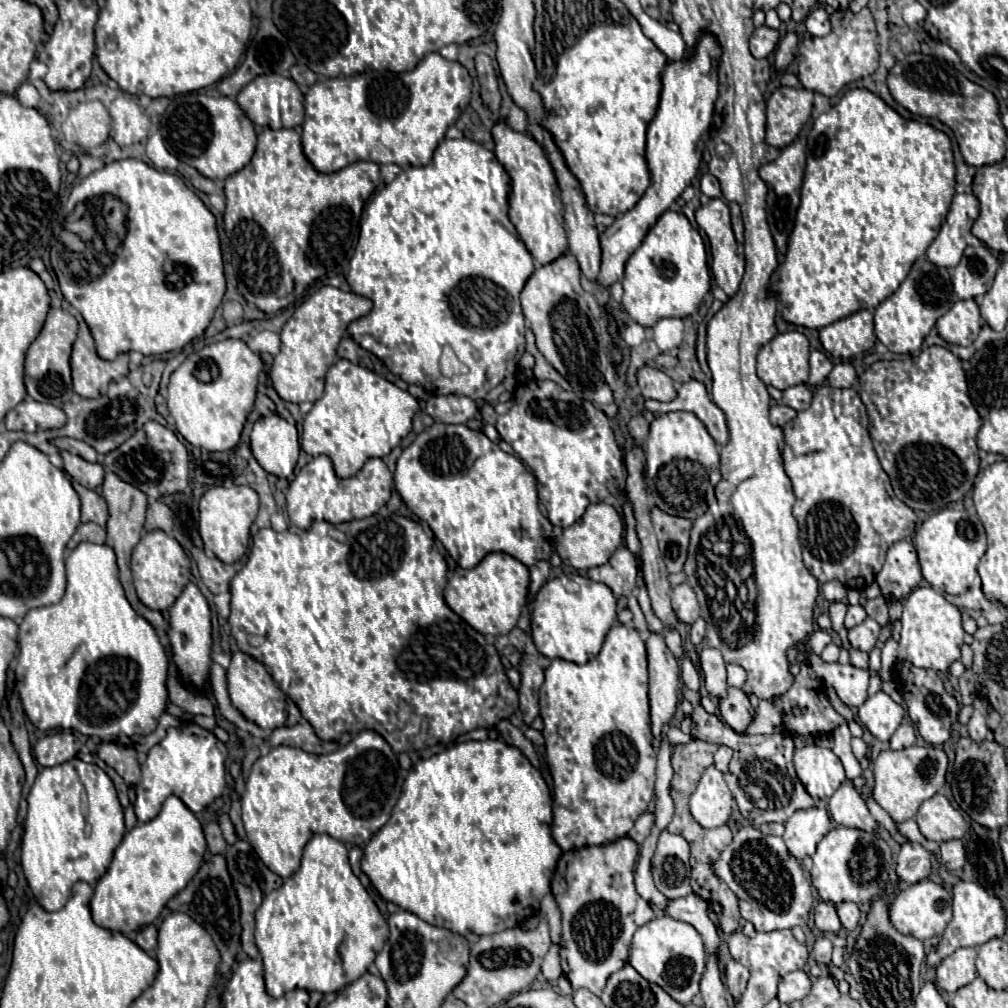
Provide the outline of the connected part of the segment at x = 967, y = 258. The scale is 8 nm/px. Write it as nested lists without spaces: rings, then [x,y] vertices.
[[[968,246],[958,266],[950,270],[954,292],[962,300],[980,300],[992,286],[1000,262],[992,256],[990,248]]]

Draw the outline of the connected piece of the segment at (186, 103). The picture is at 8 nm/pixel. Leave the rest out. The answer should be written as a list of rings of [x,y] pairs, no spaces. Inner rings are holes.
[[[192,92],[172,98],[160,120],[160,134],[172,156],[196,168],[210,180],[226,180],[228,176],[240,172],[250,162],[256,148],[252,122],[240,110],[240,106],[226,96],[212,98]]]

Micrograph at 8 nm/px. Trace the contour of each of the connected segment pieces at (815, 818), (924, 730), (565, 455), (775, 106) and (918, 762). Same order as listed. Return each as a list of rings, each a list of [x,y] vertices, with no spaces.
[[[824,808],[796,810],[784,824],[784,844],[792,856],[804,860],[816,852],[816,844],[830,832],[832,820]]]
[[[898,660],[896,668],[894,668],[894,676],[898,680],[900,694],[906,702],[906,710],[908,710],[908,716],[910,716],[916,732],[928,744],[944,744],[950,738],[952,724],[958,716],[960,706],[958,706],[956,698],[946,692],[942,678],[934,670],[922,670],[922,668],[912,666],[908,660]]]
[[[530,380],[522,386],[526,388],[516,390],[514,404],[506,414],[496,414],[490,404],[484,404],[480,412],[484,422],[496,426],[502,440],[514,448],[514,452],[522,458],[528,472],[536,476],[538,498],[540,504],[546,508],[546,518],[550,520],[550,524],[568,528],[584,514],[584,510],[590,504],[604,502],[606,496],[616,494],[620,484],[626,482],[624,456],[614,440],[610,420],[602,410],[594,408],[588,400],[580,400],[576,394],[562,390],[558,384],[550,380]]]
[[[776,88],[766,102],[766,142],[784,148],[796,140],[812,114],[814,92],[804,88]]]
[[[910,746],[898,752],[884,750],[872,762],[874,800],[890,814],[894,822],[906,822],[916,816],[920,804],[926,798],[932,798],[944,786],[946,768],[948,768],[948,756],[942,750],[942,746]]]

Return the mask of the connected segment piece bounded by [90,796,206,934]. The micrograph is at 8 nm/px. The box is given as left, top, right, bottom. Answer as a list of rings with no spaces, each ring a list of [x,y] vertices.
[[[166,798],[154,820],[132,828],[124,836],[106,874],[96,882],[90,900],[94,922],[122,934],[130,934],[152,924],[166,902],[192,880],[200,868],[204,852],[206,840],[198,818],[184,806],[184,802],[180,802],[180,798]]]

